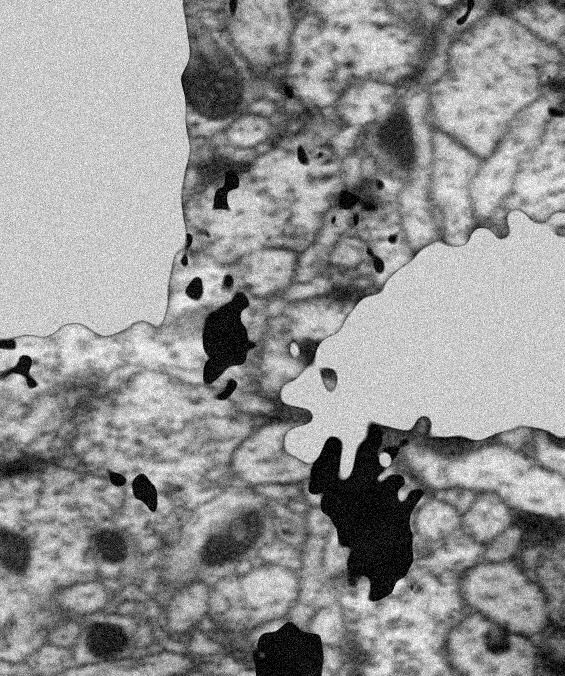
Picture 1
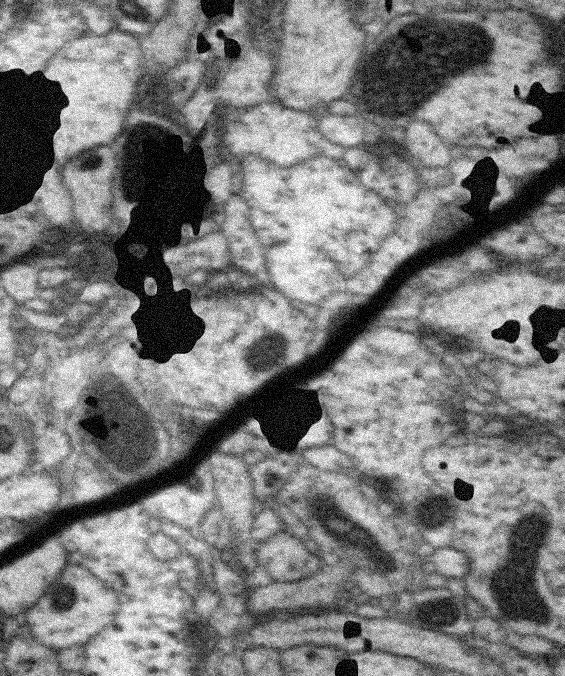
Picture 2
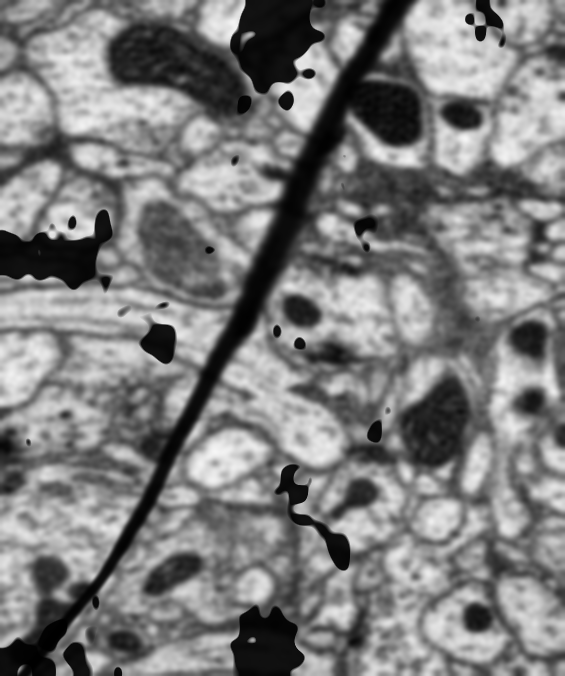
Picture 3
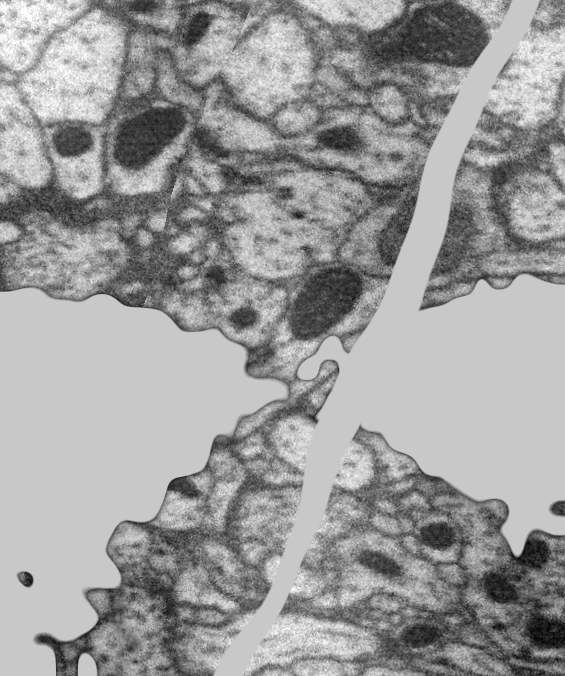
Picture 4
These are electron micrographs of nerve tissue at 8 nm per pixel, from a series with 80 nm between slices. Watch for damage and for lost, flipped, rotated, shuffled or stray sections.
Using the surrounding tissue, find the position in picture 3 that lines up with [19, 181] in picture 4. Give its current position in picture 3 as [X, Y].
[523, 156]

